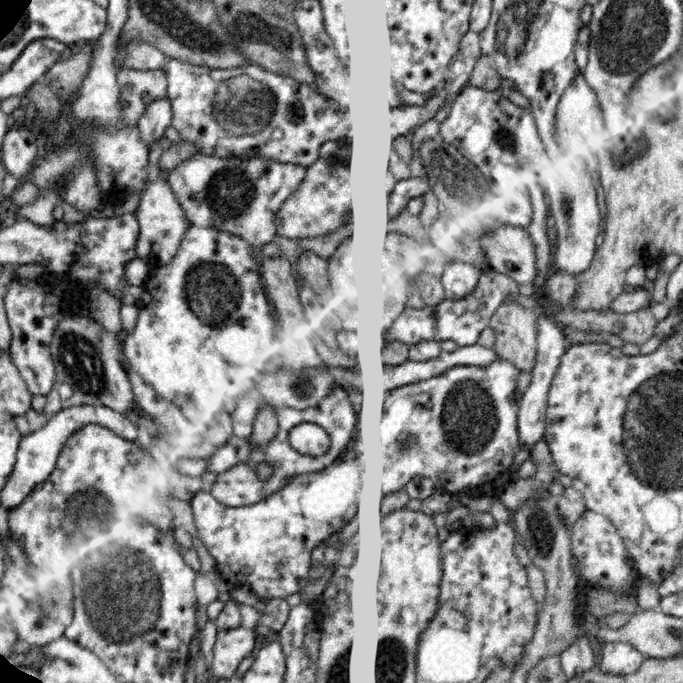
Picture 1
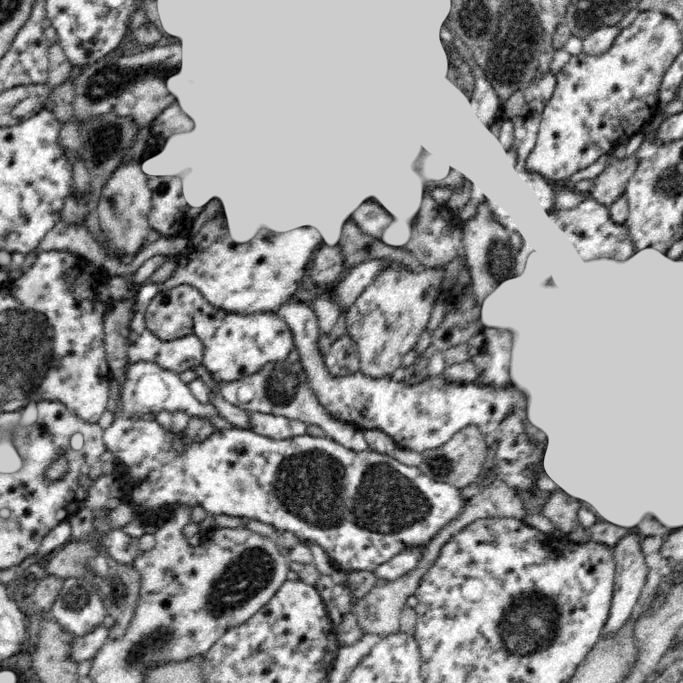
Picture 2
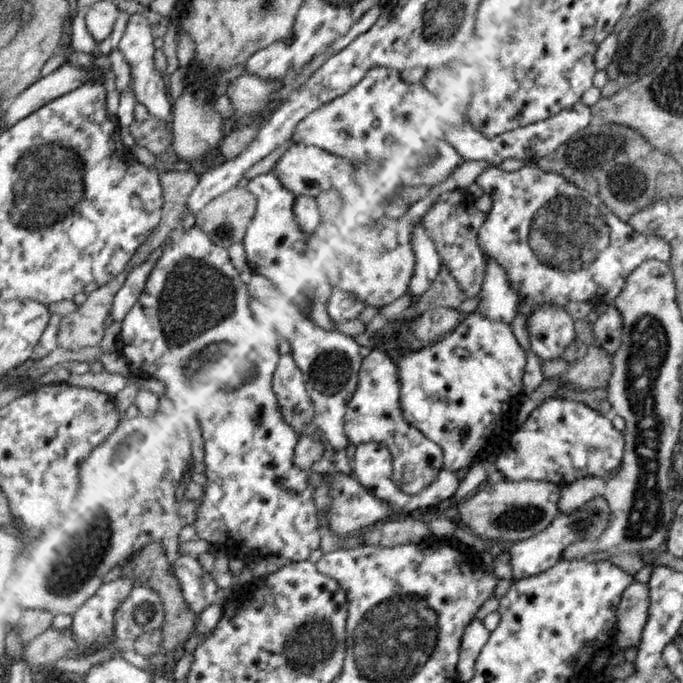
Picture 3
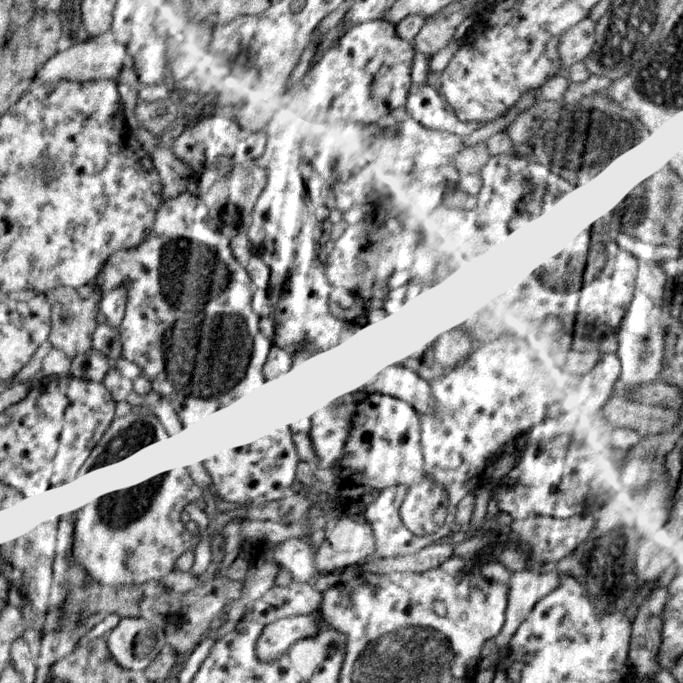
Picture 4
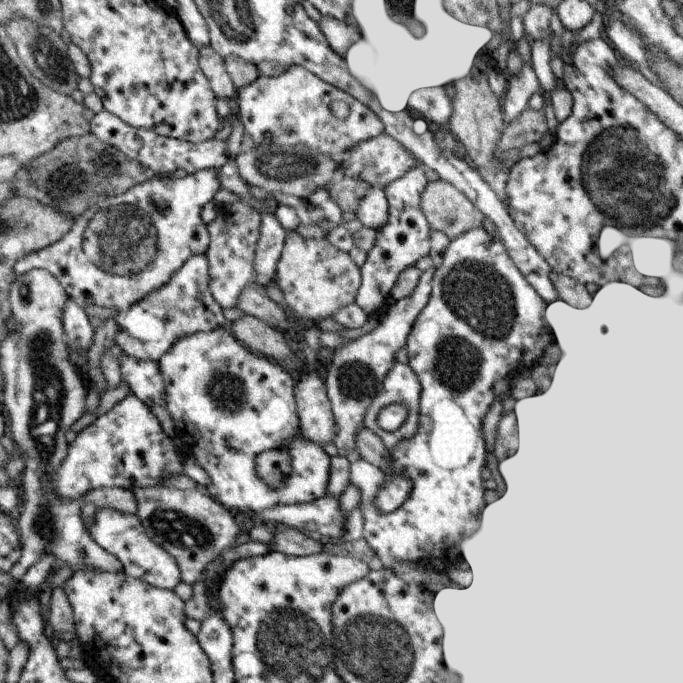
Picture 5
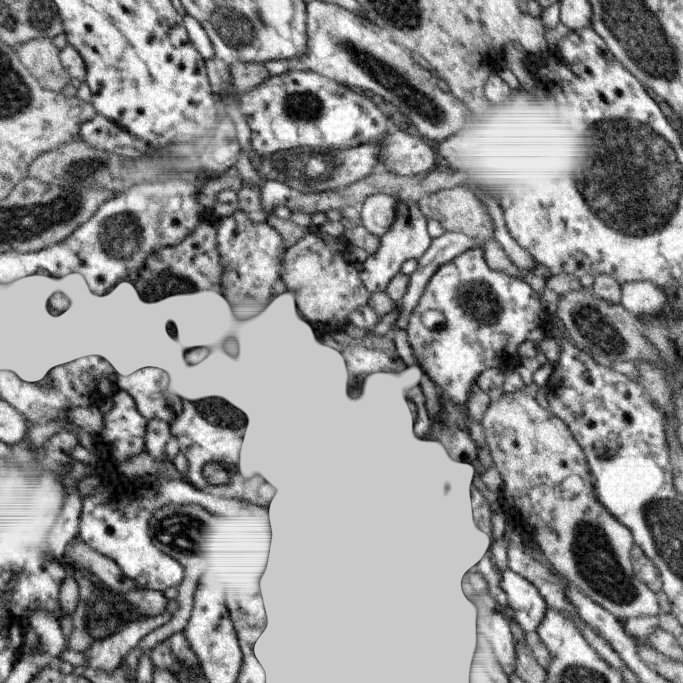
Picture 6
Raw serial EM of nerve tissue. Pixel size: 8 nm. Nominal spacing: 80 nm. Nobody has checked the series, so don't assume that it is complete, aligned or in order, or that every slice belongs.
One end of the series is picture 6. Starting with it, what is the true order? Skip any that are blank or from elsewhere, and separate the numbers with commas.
6, 1, 5, 3, 2, 4

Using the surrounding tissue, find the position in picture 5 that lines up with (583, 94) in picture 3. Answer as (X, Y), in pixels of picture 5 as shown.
(106, 102)

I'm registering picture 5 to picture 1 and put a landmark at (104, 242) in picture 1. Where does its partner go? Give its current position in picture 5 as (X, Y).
(120, 427)

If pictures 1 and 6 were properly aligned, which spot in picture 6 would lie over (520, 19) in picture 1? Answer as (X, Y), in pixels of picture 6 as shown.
(231, 10)

